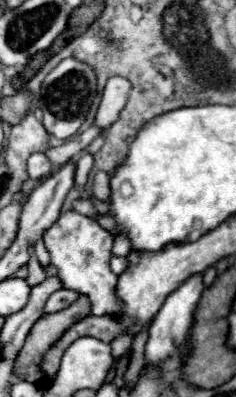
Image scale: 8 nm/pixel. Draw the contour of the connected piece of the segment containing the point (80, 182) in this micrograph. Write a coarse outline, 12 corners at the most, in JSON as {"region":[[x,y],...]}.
{"region":[[82,155],[76,167],[76,189],[86,187],[92,171],[92,155]]}

